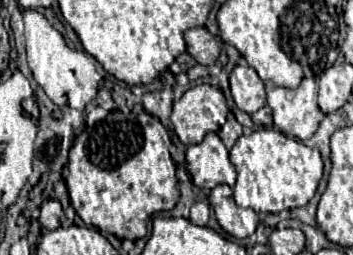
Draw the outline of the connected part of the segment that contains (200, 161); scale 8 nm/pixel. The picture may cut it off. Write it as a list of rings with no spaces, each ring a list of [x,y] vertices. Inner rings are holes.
[[[208,133],[202,143],[190,145],[185,154],[186,169],[200,189],[214,189],[216,185],[234,187],[236,169],[228,159],[228,149],[216,133]]]

